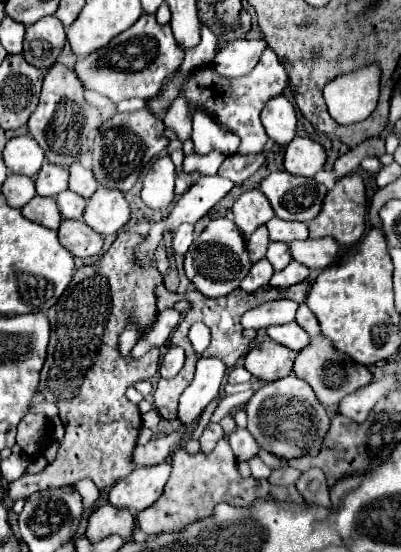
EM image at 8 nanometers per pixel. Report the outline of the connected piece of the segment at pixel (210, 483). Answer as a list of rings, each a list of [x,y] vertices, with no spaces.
[[[220,439],[216,449],[210,455],[196,453],[190,455],[184,447],[176,449],[172,455],[172,473],[164,487],[162,497],[148,509],[138,513],[138,527],[146,535],[160,535],[160,531],[176,531],[192,525],[192,521],[200,521],[214,513],[214,507],[222,501],[234,507],[248,507],[256,499],[270,499],[270,501],[290,501],[290,503],[304,503],[300,493],[294,485],[290,487],[274,487],[266,479],[254,477],[240,477],[236,471],[236,457],[230,449],[228,439]]]

